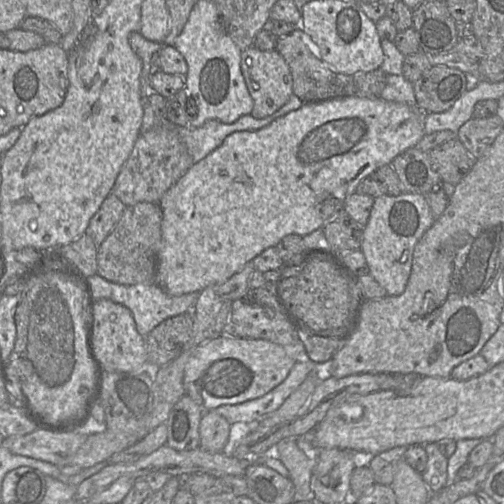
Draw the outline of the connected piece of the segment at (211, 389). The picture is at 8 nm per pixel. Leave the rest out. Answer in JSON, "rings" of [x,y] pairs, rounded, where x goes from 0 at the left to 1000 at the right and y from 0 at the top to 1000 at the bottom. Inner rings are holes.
{"rings":[[[437,665],[391,688],[377,706],[365,734],[367,782],[405,815],[478,802],[516,790],[558,762],[587,716],[560,687],[532,675]]]}

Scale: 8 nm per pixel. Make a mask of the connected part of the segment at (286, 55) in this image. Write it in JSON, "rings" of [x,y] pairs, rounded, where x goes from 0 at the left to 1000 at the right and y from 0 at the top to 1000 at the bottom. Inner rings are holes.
{"rings":[[[589,54],[577,67],[554,73],[550,101],[567,121],[579,151],[581,187],[603,204],[637,202],[661,194],[714,192],[752,194],[766,171],[768,149],[756,135],[726,143],[704,145],[700,149],[677,147],[663,141],[643,125],[633,109],[625,109],[607,89],[607,81],[617,81],[595,54]]]}

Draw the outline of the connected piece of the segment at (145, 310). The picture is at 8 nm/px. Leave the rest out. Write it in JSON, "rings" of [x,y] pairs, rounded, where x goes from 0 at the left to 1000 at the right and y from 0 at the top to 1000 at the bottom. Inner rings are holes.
{"rings":[[[194,542],[175,552],[187,591],[190,595],[216,593],[252,609],[262,619],[274,659],[286,669],[327,633],[381,619],[397,583],[397,579],[383,579],[359,587],[339,587],[310,562],[244,565],[218,560]]]}

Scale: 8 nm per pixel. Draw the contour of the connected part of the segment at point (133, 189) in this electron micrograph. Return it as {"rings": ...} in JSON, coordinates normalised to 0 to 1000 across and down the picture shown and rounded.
{"rings":[[[310,250],[290,262],[278,264],[274,276],[270,278],[262,302],[256,308],[254,315],[242,329],[230,361],[224,369],[222,383],[232,389],[248,409],[262,409],[268,405],[274,405],[278,401],[302,401],[315,405],[315,399],[323,391],[323,387],[385,327],[385,319],[381,312],[377,310],[369,290],[365,284],[359,280],[357,272],[353,270],[349,258],[343,252],[377,252],[377,250]]]}

